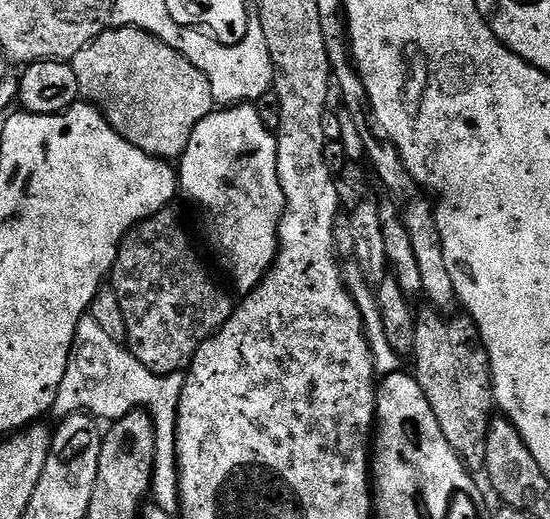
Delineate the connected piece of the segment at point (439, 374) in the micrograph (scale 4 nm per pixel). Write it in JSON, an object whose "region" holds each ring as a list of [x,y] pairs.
{"region":[[[428,309],[416,316],[417,328],[415,329],[415,349],[412,362],[417,362],[415,378],[423,389],[427,401],[431,405],[431,413],[435,413],[435,421],[439,421],[439,429],[443,429],[443,437],[447,437],[447,445],[455,451],[459,461],[471,473],[482,470],[487,461],[487,433],[489,421],[495,411],[493,401],[493,375],[489,372],[489,358],[477,337],[477,327],[472,319],[458,313],[454,319],[444,319],[442,312],[437,309]]]}

